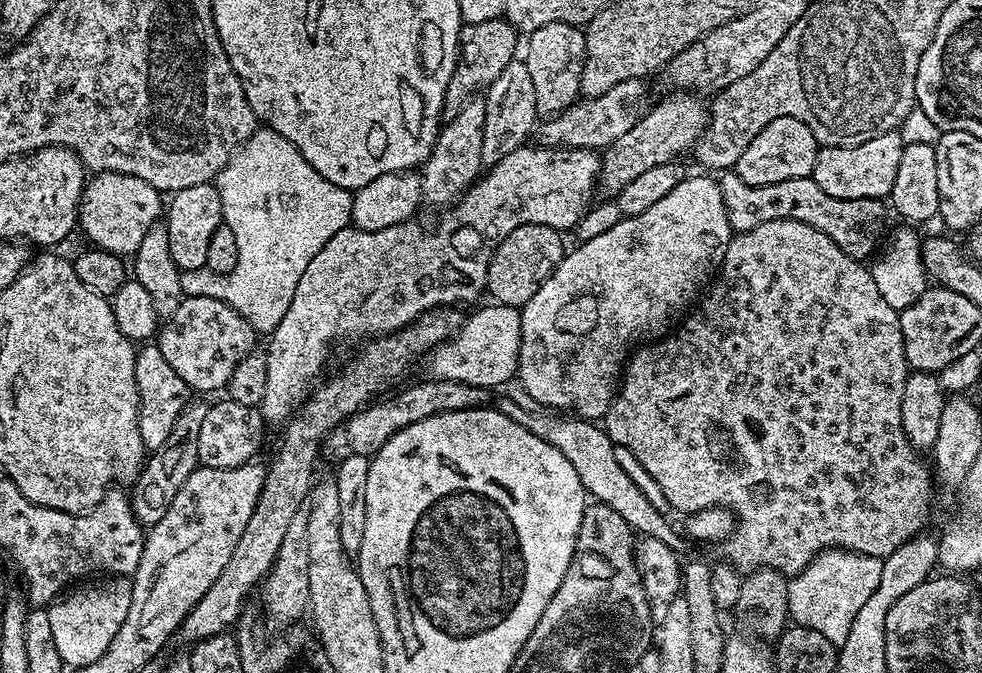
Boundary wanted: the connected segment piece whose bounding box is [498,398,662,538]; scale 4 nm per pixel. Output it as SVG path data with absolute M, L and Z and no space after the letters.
M507 398L501 399L501 401L499 401L498 407L502 414L514 418L514 422L518 422L518 426L526 426L526 430L530 430L530 434L538 434L538 438L542 438L542 442L550 442L550 446L554 446L558 450L562 450L562 454L566 454L566 462L570 462L570 466L574 466L574 471L578 474L585 493L595 503L610 506L610 510L621 515L624 521L632 527L633 533L639 534L641 537L661 538L661 512L654 510L654 506L650 506L650 502L646 502L646 494L642 494L642 490L638 490L638 486L634 486L633 480L622 471L622 465L618 462L618 458L612 456L614 445L603 427L583 418L567 418L565 415L549 414L544 410L536 412L524 410L518 406L517 402Z

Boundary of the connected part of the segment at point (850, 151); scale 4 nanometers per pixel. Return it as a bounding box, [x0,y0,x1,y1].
[810,131,906,200]

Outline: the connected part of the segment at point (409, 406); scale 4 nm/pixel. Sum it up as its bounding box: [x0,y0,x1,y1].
[323,379,490,462]

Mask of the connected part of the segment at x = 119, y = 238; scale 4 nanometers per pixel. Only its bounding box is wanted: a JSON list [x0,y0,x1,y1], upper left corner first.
[78,172,162,258]

